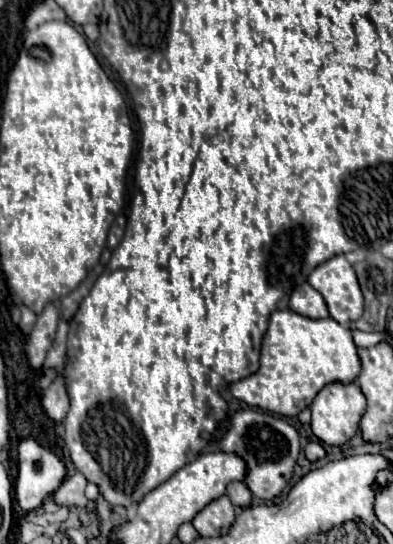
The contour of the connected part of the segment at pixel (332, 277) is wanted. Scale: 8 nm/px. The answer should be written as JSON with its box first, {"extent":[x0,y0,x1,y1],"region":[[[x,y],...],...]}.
{"extent":[309,254,363,326],"region":[[[343,254],[319,264],[309,274],[309,284],[321,292],[331,318],[339,324],[347,326],[363,314],[363,294],[359,290],[353,266]]]}

